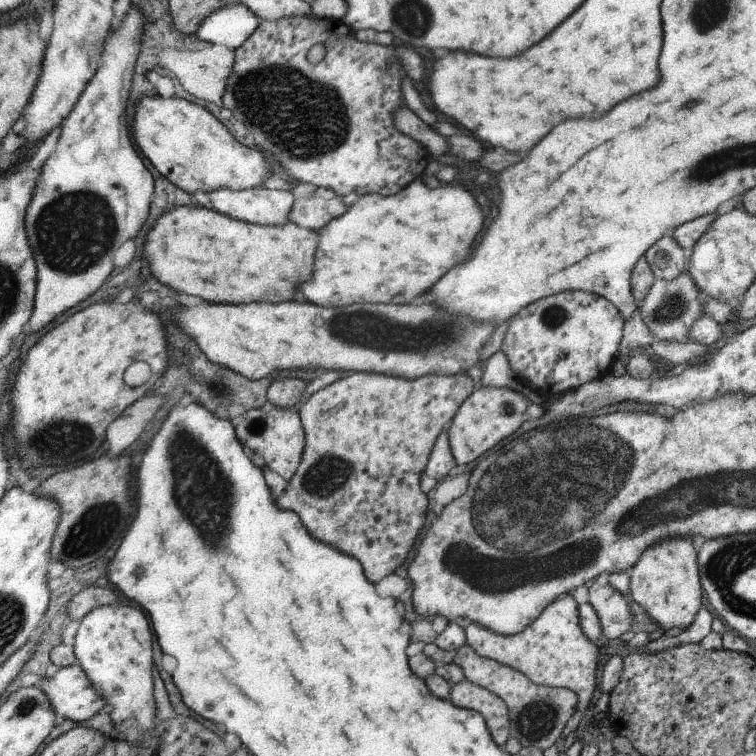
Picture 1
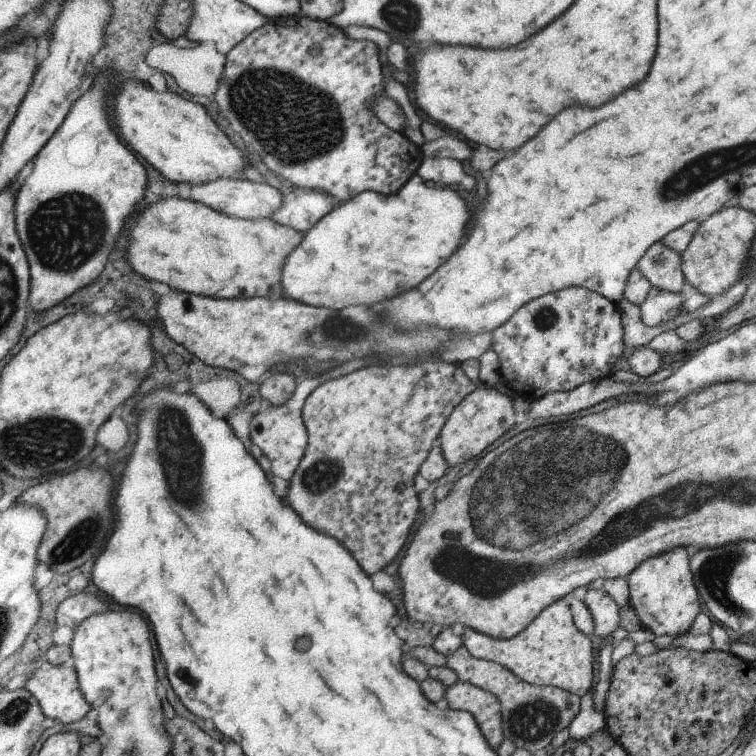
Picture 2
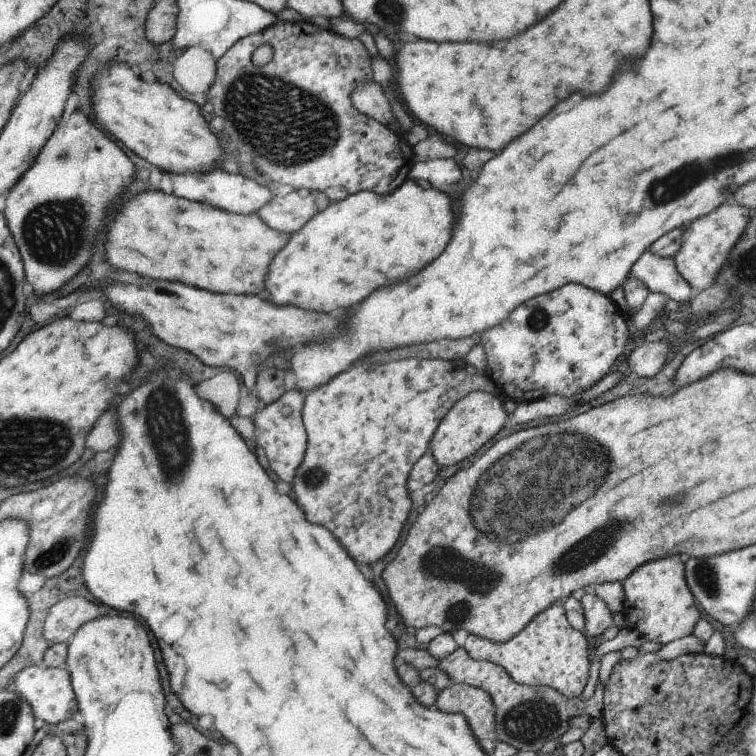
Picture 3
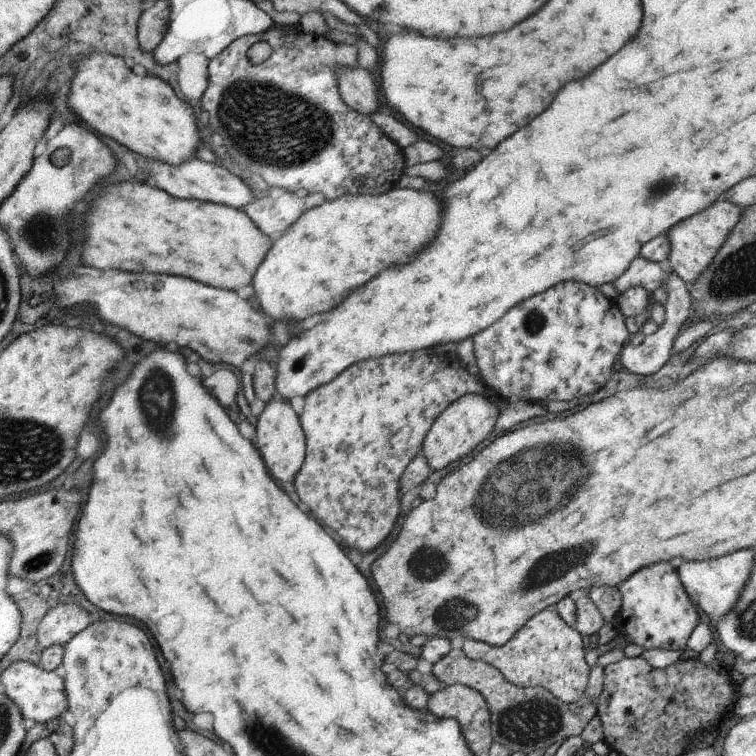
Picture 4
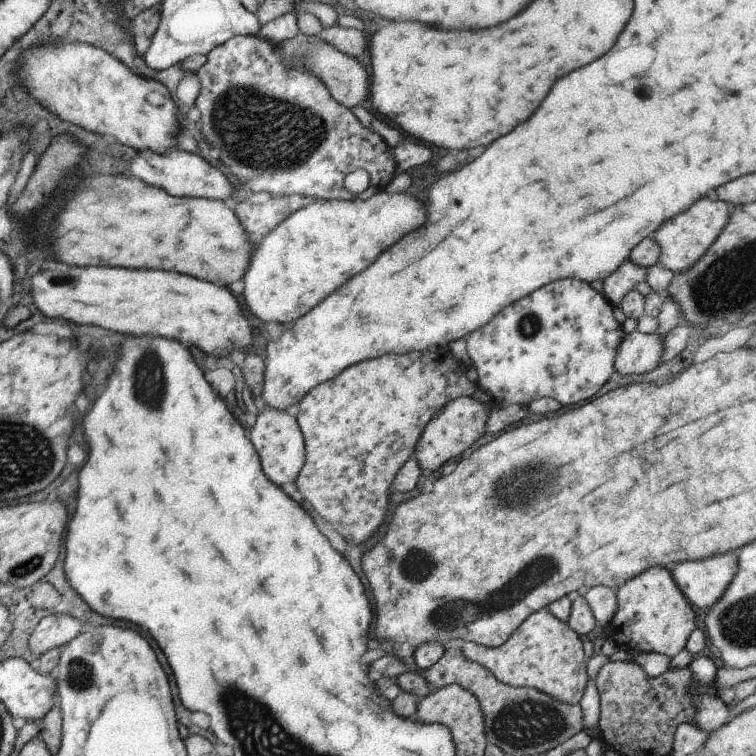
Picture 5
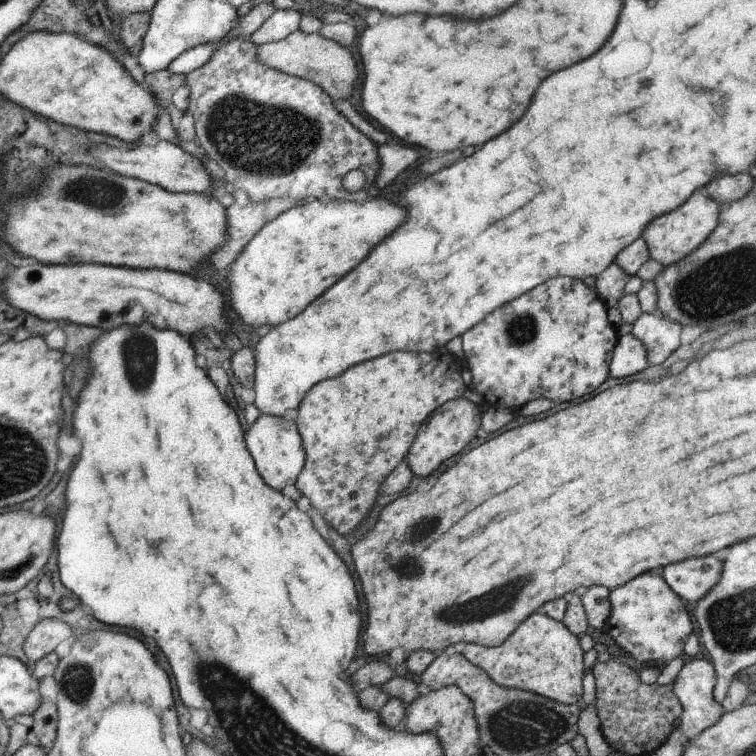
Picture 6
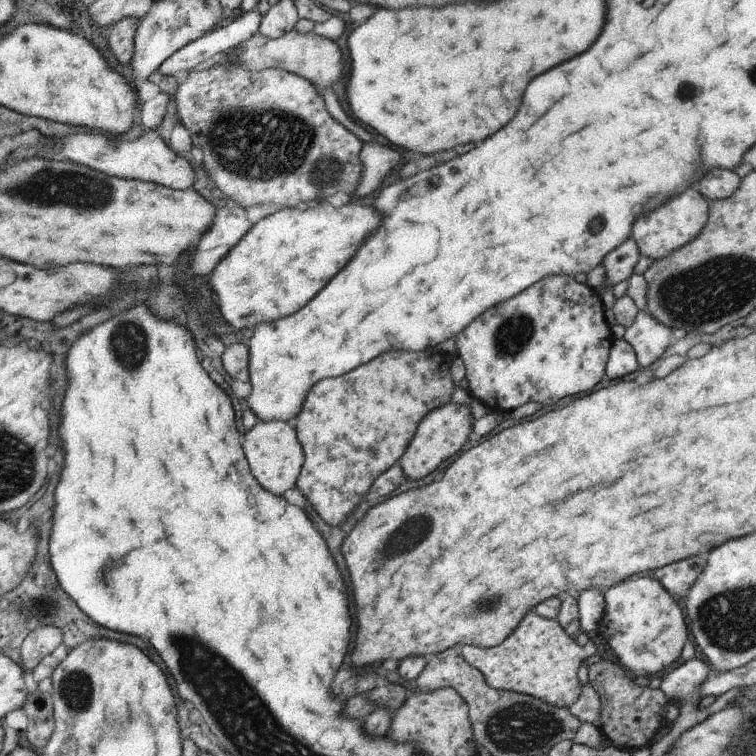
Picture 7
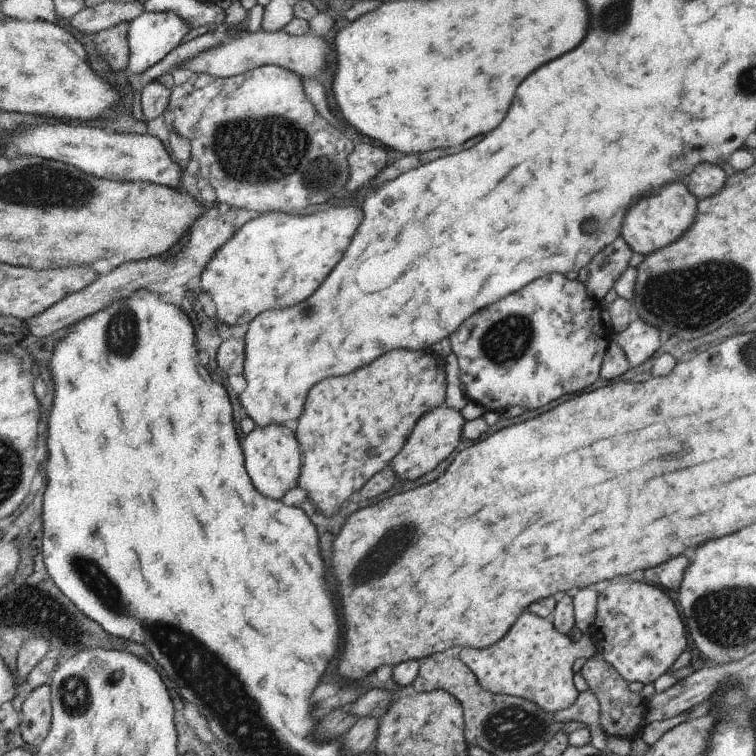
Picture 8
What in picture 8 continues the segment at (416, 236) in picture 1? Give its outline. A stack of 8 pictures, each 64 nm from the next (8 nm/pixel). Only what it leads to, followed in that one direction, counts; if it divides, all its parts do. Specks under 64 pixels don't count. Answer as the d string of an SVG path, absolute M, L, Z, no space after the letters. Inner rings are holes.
M350 204L350 206L328 206L314 214L272 211L267 216L255 218L242 225L225 243L224 248L212 258L212 262L200 276L202 288L212 296L216 304L218 318L230 326L250 324L264 310L280 306L288 308L306 300L310 294L314 294L314 290L318 290L318 286L324 282L330 270L340 262L342 254L348 250L352 242L352 236L362 224L362 218L364 218L363 208Z

